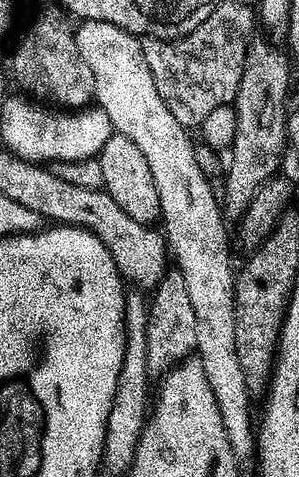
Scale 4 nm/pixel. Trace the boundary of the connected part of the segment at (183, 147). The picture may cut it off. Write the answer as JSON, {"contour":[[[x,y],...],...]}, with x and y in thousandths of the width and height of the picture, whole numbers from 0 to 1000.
{"contour":[[[278,42],[261,48],[258,61],[251,63],[251,90],[258,92],[258,109],[271,109],[271,126],[284,126],[284,134],[298,134],[298,151],[311,151],[311,176],[318,178],[318,203],[314,212],[324,216],[328,229],[344,231],[351,235],[351,243],[365,243],[365,252],[371,254],[371,270],[381,279],[415,281],[421,289],[431,294],[445,294],[445,302],[458,302],[458,310],[472,310],[472,327],[485,327],[485,344],[498,344],[498,361],[505,363],[505,375],[512,377],[512,386],[525,394],[525,411],[532,413],[532,447],[538,451],[538,468],[545,465],[545,474],[538,474],[542,488],[552,493],[555,512],[565,518],[569,539],[579,543],[582,556],[605,570],[605,579],[619,579],[619,606],[632,610],[632,629],[645,637],[645,654],[659,662],[659,721],[652,723],[652,732],[659,736],[659,755],[672,763],[672,771],[686,771],[686,788],[699,788],[699,813],[712,813],[712,830],[726,836],[726,855],[739,855],[739,885],[753,889],[753,914],[766,914],[766,931],[779,939],[779,948],[786,950],[786,958],[803,964],[823,964],[826,958],[843,958],[853,952],[853,912],[860,908],[856,887],[846,883],[846,868],[839,876],[839,841],[846,841],[846,828],[836,818],[826,816],[826,807],[819,805],[819,780],[806,780],[806,763],[793,755],[793,738],[786,732],[793,730],[793,671],[786,669],[786,577],[793,572],[789,560],[779,556],[773,560],[773,516],[769,507],[779,507],[779,499],[759,493],[759,474],[763,468],[753,463],[753,451],[739,438],[736,417],[726,413],[726,398],[706,392],[706,382],[692,375],[692,365],[679,358],[679,348],[666,342],[666,331],[652,325],[652,306],[639,300],[639,289],[632,283],[629,266],[609,264],[605,260],[592,260],[592,252],[579,252],[579,235],[565,235],[565,226],[552,218],[545,210],[538,210],[538,201],[525,193],[525,176],[512,176],[512,159],[498,151],[498,143],[478,132],[478,90],[468,86],[455,73],[435,71],[428,63],[408,63],[405,59],[391,59],[371,46],[308,46],[301,42]]]}

